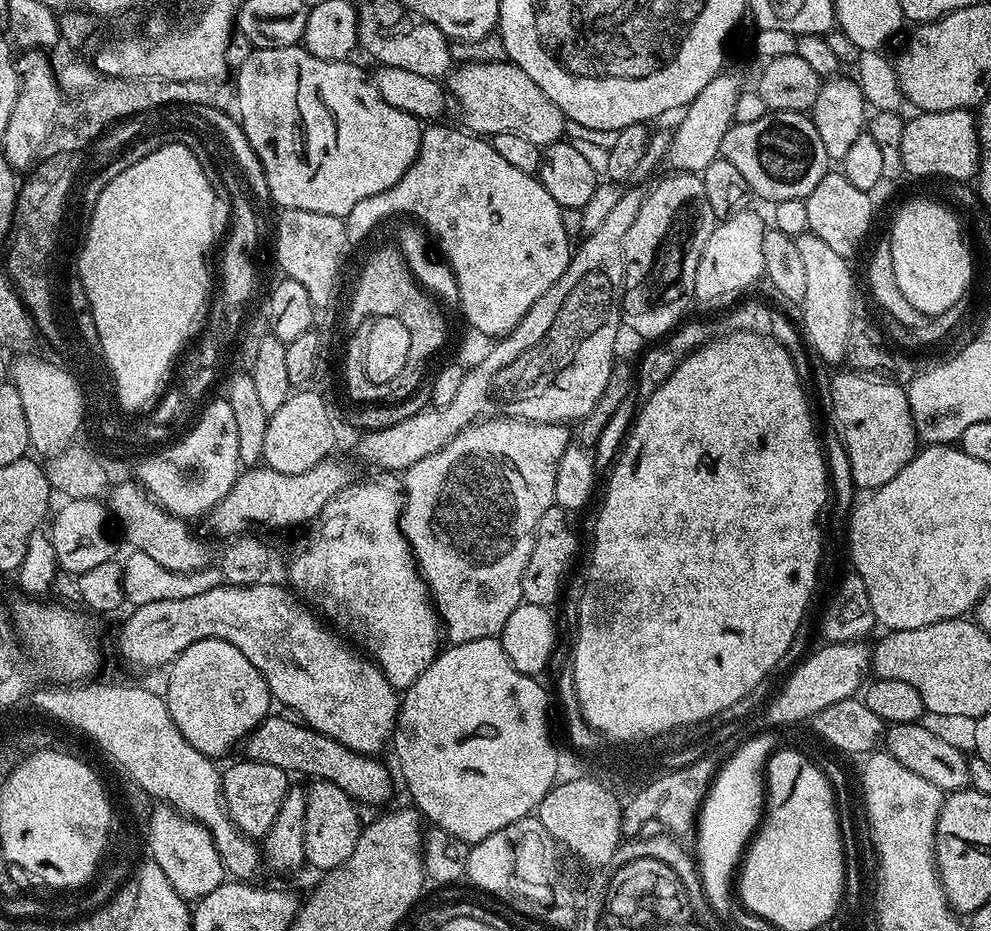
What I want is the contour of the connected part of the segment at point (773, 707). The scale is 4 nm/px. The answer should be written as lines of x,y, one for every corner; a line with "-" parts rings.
860,640
846,643
825,643
822,648
800,663
771,702
768,708
769,722
780,726
802,720
806,722
834,702
850,698
851,695
848,693
848,648
860,648
863,643

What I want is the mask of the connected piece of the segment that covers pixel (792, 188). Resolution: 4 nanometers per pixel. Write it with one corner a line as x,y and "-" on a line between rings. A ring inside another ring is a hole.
770,110
755,122
733,123
726,130
726,138
722,138
720,156
746,178
753,197
761,196
767,202
805,199
830,171
826,146
822,146
822,138
818,138
811,115
803,112

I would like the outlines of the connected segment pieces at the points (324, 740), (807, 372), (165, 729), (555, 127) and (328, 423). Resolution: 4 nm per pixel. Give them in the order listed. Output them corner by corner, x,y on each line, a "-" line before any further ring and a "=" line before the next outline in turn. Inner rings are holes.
269,714
257,728
242,741
243,755
254,762
266,762
266,766
278,766
289,774
301,772
307,778
329,780
337,784
346,795
364,804
384,804
392,796
392,776
386,765
376,756
364,756
351,752
346,746
334,742
326,734
305,726
295,719
=
744,304
733,307
731,311
727,313
728,316
724,321
719,324
718,321
712,320
692,320
681,323
679,327
675,329
671,334
657,339
653,348
648,348
644,352
644,357
640,360
640,368
638,364
638,371
634,376
634,396
637,401
643,402
650,398
650,394
654,394
654,390
658,390
658,386
662,386
662,382
666,382
666,378
670,378
670,374
674,374
676,367
684,361
684,357
689,356
692,352
698,352
705,344
709,343
716,337
731,337
733,334
747,334
748,336
769,336
772,340
777,340
779,344
786,350
786,354
790,354
790,362
794,362
794,370
798,370
801,380
808,382
811,381
812,376
812,364
808,361
810,357
809,349
806,347
806,341
802,335
801,329
792,325
792,320
788,316
783,316
780,312
771,312
764,304
=
81,682
67,686
47,686
33,691
32,704
40,712
85,732
96,744
125,772
127,779
142,786
152,798
171,806
183,816
197,820
207,828
214,838
214,846
218,850
224,871
229,877
245,882
253,879
252,875
262,868
262,852
255,839
244,836
234,826
224,808
224,795
220,789
221,769
215,768
213,757
202,754
182,738
178,726
174,726
174,718
170,718
170,710
163,695
159,691
151,692
148,688
135,688
132,684
96,684
97,682
=
484,61
481,64
461,63
447,77
446,88
451,99
460,103
460,116
467,131
481,137
509,132
519,134
530,142
547,146
557,143
565,135
566,117
546,94
538,82
517,64
505,61
=
296,390
288,395
286,402
274,410
274,414
268,417
266,426
266,442
262,442
263,463
267,467
278,470
282,474
302,474
318,462
329,459
333,455
332,447
336,444
336,428
332,425
332,416
328,413
328,404
316,392
312,390

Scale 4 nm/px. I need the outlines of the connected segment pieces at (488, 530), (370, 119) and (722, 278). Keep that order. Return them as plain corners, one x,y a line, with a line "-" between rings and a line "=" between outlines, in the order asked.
493,416
490,420
477,420
475,424
462,429
446,446
442,446
442,450
430,454
430,458
422,458
422,462
414,462
414,466
403,473
404,511
400,514
400,529
412,547
412,556
416,559
420,577
442,621
442,632
449,645
478,642
478,638
499,637
506,618
510,618
510,614
514,614
516,607
522,603
522,570
526,570
526,562
530,562
530,550
534,550
538,518
542,518
542,514
546,514
546,510
553,508
556,503
554,478
558,478
558,462
570,446
568,431
562,424
535,424
532,420
517,420
514,416
=
293,46
291,48
258,48
249,51
249,56
240,64
240,69
236,72
236,84
234,83
234,108
240,111
238,121
250,146
253,147
254,154
257,155
258,162
265,172
265,182
268,187
267,195
270,200
277,204
277,209
283,210
310,210
310,214
330,214
347,218
350,210
358,206
358,202
363,202
366,198
374,198
374,194
382,194
382,190
390,190
410,170
414,158
418,154
420,145
420,133
422,131
421,121
415,116
406,114
402,110
394,110
382,94
378,94
375,83
359,68
348,60
323,60
314,58
314,54
307,52
303,46
=
745,210
719,221
710,238
706,238
706,246
702,246
702,258
698,258
698,270
694,274
694,300
697,305
731,309
747,288
754,287
762,280
762,238
766,231
766,220
764,224
763,218
752,211

